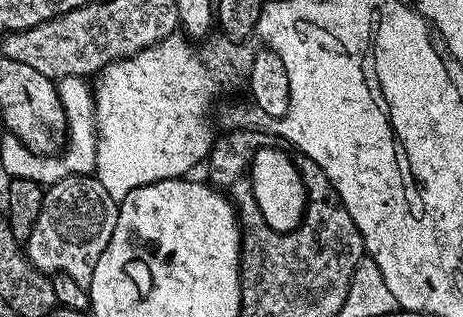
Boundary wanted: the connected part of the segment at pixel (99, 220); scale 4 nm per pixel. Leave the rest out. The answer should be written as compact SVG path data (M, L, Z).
M93 174L87 176L68 176L59 182L48 185L45 188L45 197L43 198L43 206L39 210L39 218L35 218L35 230L31 230L31 238L27 241L27 255L29 260L40 272L75 278L75 282L79 282L79 286L88 288L91 282L91 274L95 274L95 262L99 262L99 254L103 254L103 250L107 250L107 242L111 242L111 234L115 234L118 207L118 201L113 200L111 194L107 194L107 190L103 190L103 182L99 182L96 175Z

